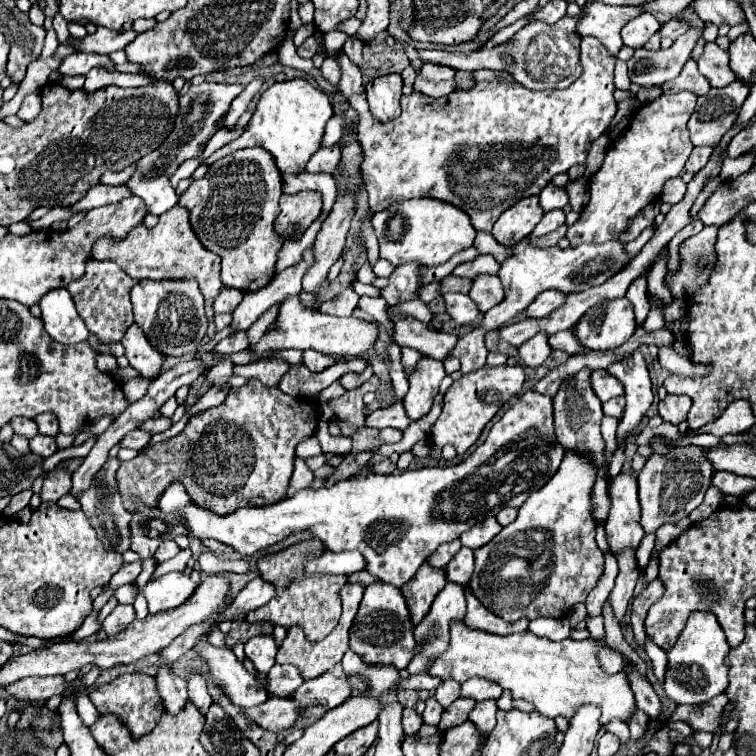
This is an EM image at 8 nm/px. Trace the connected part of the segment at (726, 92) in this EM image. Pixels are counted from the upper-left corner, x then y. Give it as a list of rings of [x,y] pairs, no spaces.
[[[736,80],[734,84],[730,84],[726,88],[710,88],[708,94],[698,96],[698,106],[688,122],[692,144],[694,146],[716,146],[720,142],[720,138],[734,126],[748,92],[750,92],[750,86],[746,86],[746,82],[742,82],[742,80]]]

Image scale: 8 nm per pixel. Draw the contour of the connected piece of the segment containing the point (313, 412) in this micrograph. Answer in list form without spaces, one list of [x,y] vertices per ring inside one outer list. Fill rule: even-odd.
[[[250,380],[244,388],[232,388],[226,402],[190,418],[186,428],[160,444],[148,446],[144,454],[122,462],[116,480],[124,508],[132,514],[140,506],[158,508],[158,500],[172,482],[182,482],[190,500],[218,516],[244,506],[268,506],[286,496],[294,470],[294,448],[310,438],[318,424],[318,408],[288,396],[278,388]]]

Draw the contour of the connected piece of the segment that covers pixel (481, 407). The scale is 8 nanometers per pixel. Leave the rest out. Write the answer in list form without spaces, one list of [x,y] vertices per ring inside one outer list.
[[[504,364],[496,368],[484,366],[480,370],[464,374],[460,380],[456,380],[448,388],[444,396],[444,412],[436,420],[430,440],[440,448],[446,444],[452,444],[458,454],[464,454],[478,440],[480,432],[492,420],[492,416],[500,410],[500,406],[508,402],[512,396],[520,394],[522,384],[524,384],[524,370],[518,364],[516,366]]]

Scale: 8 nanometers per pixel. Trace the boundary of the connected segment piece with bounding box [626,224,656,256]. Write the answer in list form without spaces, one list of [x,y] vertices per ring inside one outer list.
[[[652,224],[652,226],[648,226],[636,240],[632,240],[632,242],[628,242],[628,246],[626,246],[626,250],[628,250],[628,254],[632,254],[632,256],[636,256],[640,250],[642,250],[642,246],[654,236],[654,230],[656,230],[656,224]]]

